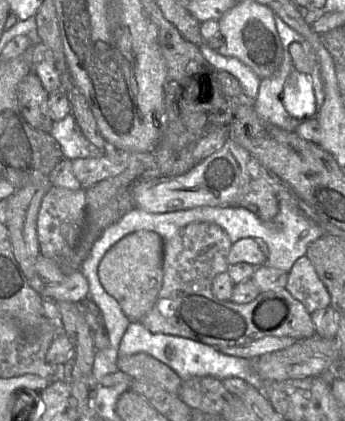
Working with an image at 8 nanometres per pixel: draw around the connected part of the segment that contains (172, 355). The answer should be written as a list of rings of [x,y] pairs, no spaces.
[[[131,322],[124,333],[119,346],[119,356],[144,352],[168,365],[180,379],[187,380],[194,376],[213,376],[218,379],[238,377],[260,390],[263,380],[251,369],[250,359],[223,354],[218,348],[179,336],[154,333],[140,322]]]

